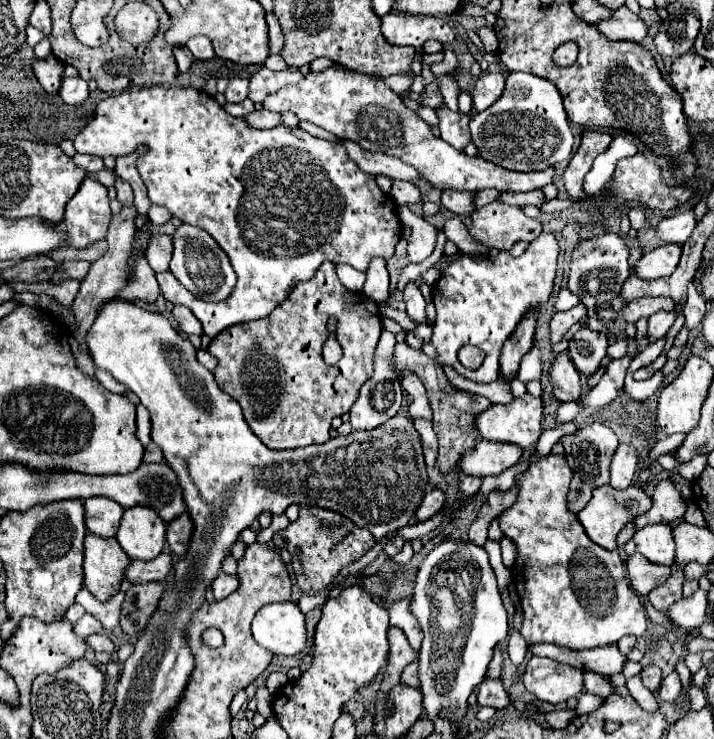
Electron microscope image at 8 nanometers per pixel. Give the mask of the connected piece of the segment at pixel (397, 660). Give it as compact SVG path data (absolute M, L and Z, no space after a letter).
M391 626L387 632L389 638L389 662L381 680L381 690L389 692L393 686L399 684L401 672L407 664L411 664L413 660L417 660L417 652L411 648L411 644L407 642L407 636L403 636L401 628Z

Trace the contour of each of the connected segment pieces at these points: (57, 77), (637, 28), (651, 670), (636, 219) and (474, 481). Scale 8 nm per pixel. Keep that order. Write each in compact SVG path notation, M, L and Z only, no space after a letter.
M51 56L47 60L35 60L33 70L35 70L37 80L45 88L45 92L57 94L61 78L63 78L63 64L59 60L55 60L55 56Z
M627 6L617 8L611 12L607 20L601 20L595 24L595 28L605 34L609 40L629 40L629 42L641 42L647 36L645 22L633 14Z
M651 664L651 666L645 666L643 668L643 672L641 672L641 678L643 678L643 684L651 690L651 692L655 692L655 690L659 690L659 686L661 686L661 668L659 666L655 666L655 664Z
M631 208L629 210L629 222L631 222L631 228L635 228L635 230L641 230L643 226L645 226L645 212L643 212L643 208Z
M465 476L459 482L459 494L473 496L479 490L479 486L481 486L481 478L477 478L477 476Z

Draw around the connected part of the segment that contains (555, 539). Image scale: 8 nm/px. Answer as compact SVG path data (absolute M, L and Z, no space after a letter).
M549 454L545 460L529 466L529 470L517 478L519 498L511 508L499 514L499 526L503 534L517 544L517 560L511 574L523 606L521 636L527 640L527 644L551 642L573 650L603 646L629 634L643 636L647 628L645 608L641 606L639 596L629 588L619 552L607 552L605 548L599 548L595 542L591 542L591 538L583 532L577 514L567 510L567 490L571 476L573 472L567 460L563 456Z

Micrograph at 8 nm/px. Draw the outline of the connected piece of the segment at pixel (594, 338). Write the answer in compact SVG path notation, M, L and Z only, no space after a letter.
M581 328L569 342L569 356L579 372L591 376L599 370L601 360L607 354L607 336L589 328Z

